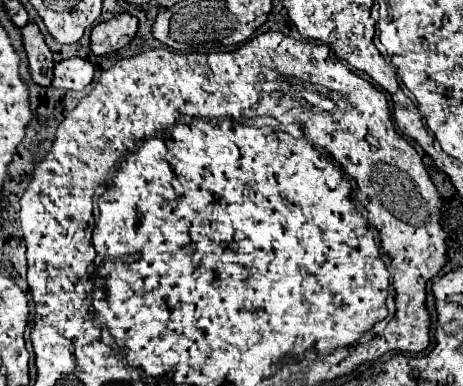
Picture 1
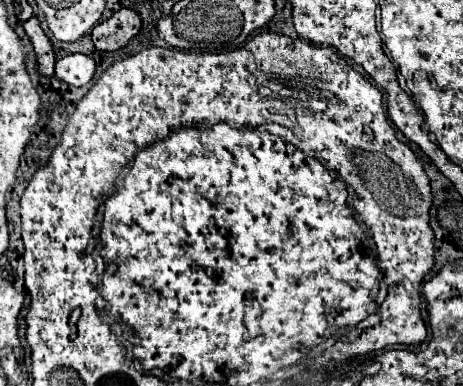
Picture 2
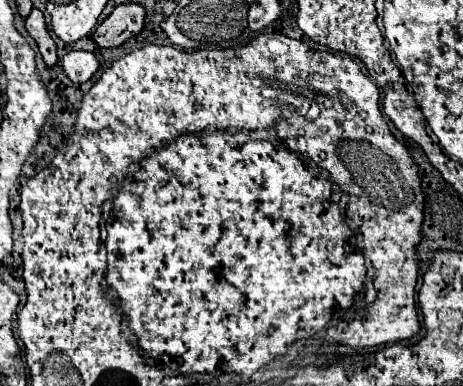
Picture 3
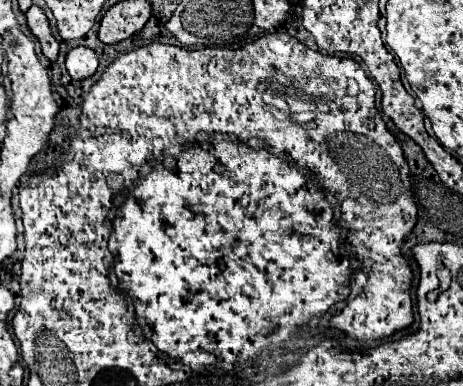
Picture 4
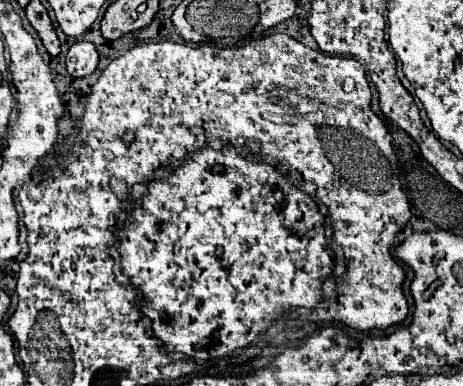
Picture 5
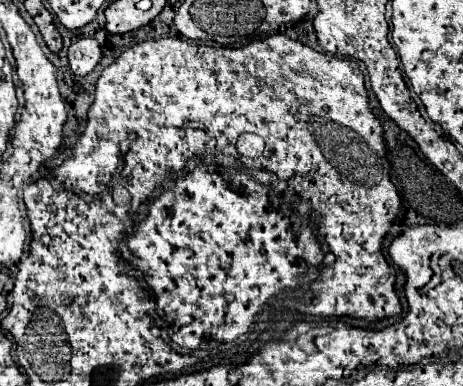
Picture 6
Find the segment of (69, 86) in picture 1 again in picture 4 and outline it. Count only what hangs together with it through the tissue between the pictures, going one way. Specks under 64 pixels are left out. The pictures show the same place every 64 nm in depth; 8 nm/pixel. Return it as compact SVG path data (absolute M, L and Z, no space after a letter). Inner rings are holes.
M76 46L66 54L66 70L74 80L84 80L92 76L98 68L96 52L88 46Z

